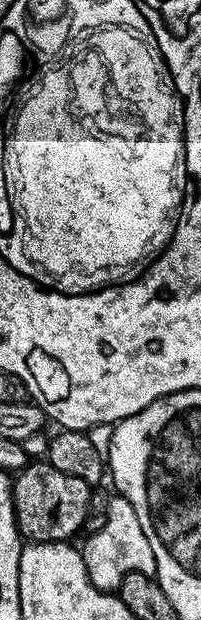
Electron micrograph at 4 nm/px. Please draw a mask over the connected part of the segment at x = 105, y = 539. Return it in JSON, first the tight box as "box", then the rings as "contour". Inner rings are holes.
{"box":[80,495,156,591],"contour":[[[121,495],[111,496],[108,521],[100,531],[87,536],[84,542],[86,546],[80,549],[84,567],[88,571],[88,579],[97,589],[116,591],[122,586],[124,575],[129,573],[143,573],[149,577],[156,574],[156,555],[152,555],[152,547],[144,536],[144,527],[140,527],[140,519],[136,519],[132,503]]]}

